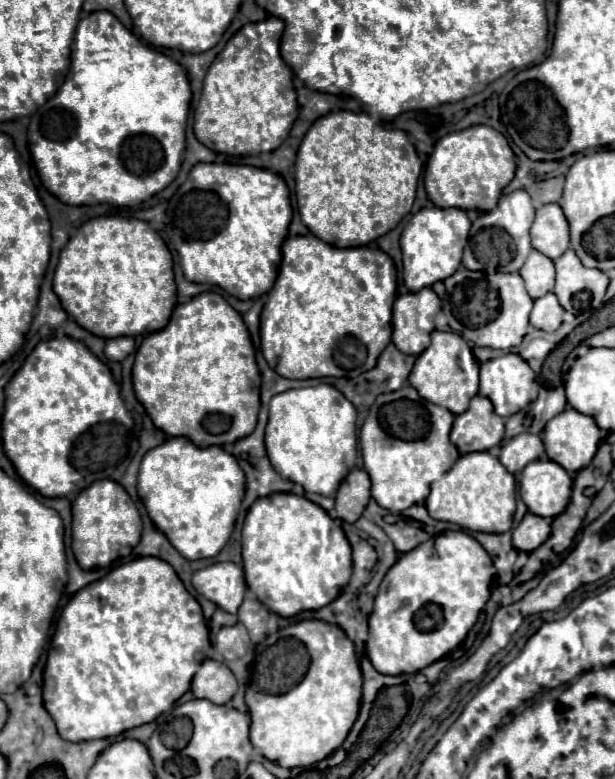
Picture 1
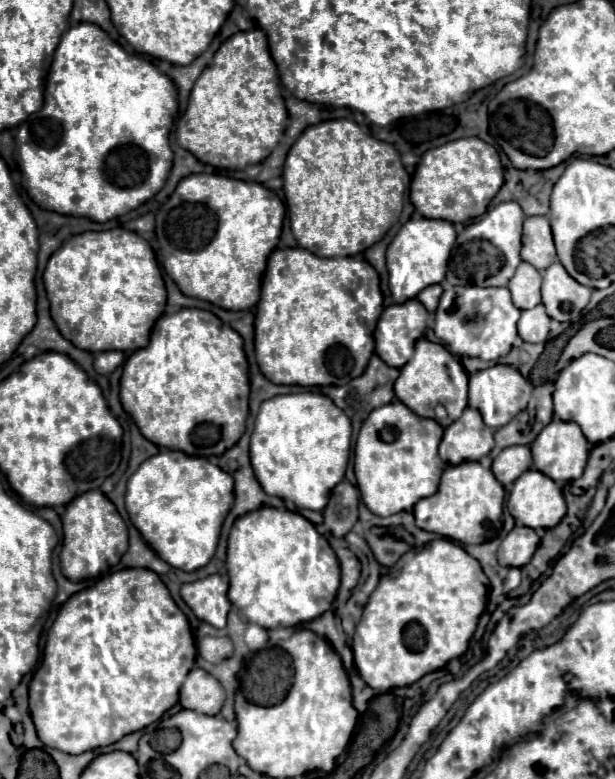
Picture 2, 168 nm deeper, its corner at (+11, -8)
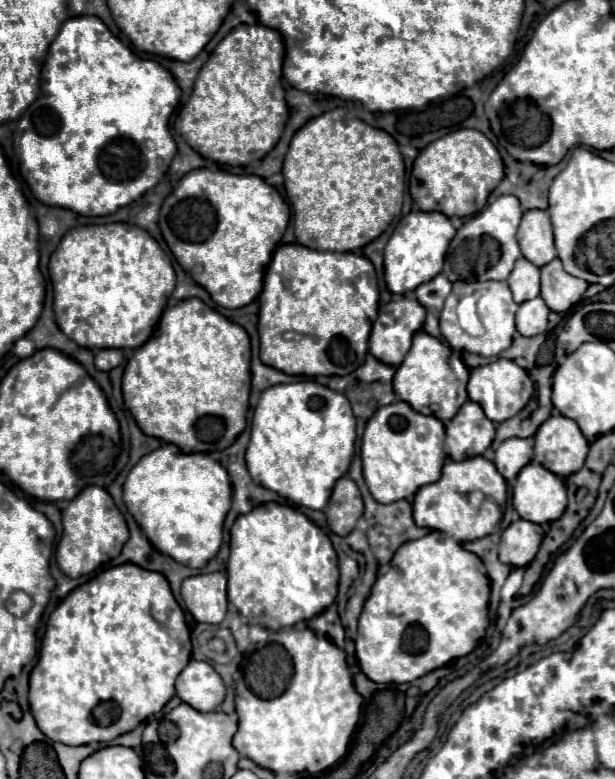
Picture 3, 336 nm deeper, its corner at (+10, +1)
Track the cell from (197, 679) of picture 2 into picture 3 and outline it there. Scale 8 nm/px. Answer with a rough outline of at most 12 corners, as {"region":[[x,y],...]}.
{"region":[[191,659],[175,683],[193,709],[215,711],[225,685],[207,661]]}

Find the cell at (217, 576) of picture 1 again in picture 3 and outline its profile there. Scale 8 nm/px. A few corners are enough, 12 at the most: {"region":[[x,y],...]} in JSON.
{"region":[[223,573],[187,577],[181,597],[195,621],[227,613]]}

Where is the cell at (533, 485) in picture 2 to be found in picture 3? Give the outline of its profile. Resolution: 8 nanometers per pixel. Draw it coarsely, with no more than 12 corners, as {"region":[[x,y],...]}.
{"region":[[535,461],[513,487],[525,521],[549,523],[567,507],[563,479]]}

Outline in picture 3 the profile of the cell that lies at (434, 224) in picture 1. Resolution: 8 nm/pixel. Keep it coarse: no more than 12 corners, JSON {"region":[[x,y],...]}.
{"region":[[413,209],[385,245],[385,283],[407,293],[443,269],[456,229]]}

